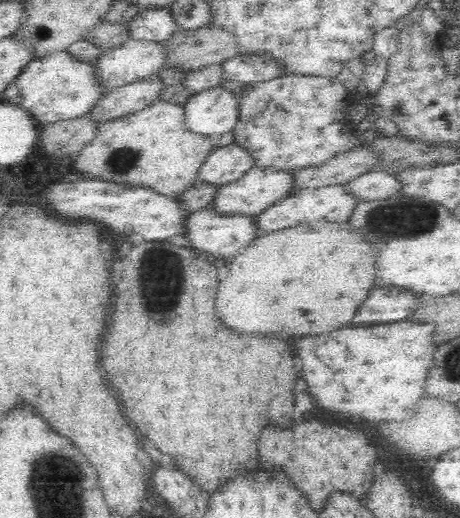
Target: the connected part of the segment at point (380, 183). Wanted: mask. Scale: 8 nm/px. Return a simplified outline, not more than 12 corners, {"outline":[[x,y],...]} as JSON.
{"outline":[[372,169],[347,183],[362,202],[397,195],[395,172]]}

